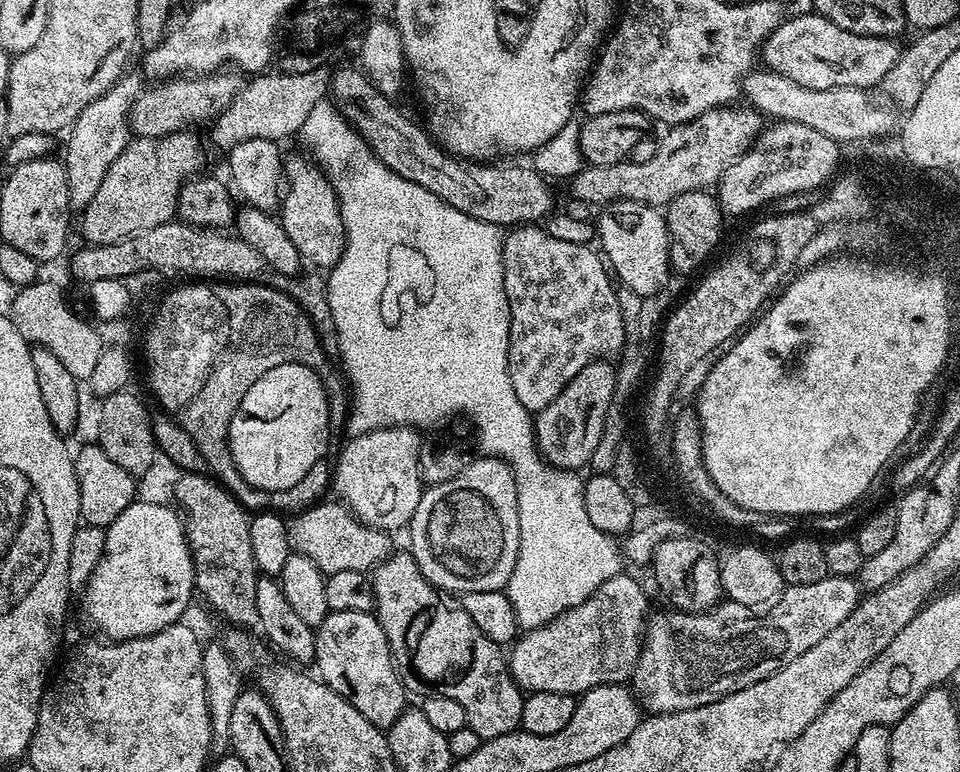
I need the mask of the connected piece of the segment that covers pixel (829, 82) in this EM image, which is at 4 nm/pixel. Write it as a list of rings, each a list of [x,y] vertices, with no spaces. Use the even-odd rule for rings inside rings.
[[[811,10],[805,12],[805,16],[796,16],[793,20],[792,17],[785,18],[774,34],[770,34],[762,49],[765,69],[813,90],[830,90],[832,87],[875,89],[883,85],[902,49],[893,37],[850,34],[850,30],[834,26],[834,22],[825,16]]]

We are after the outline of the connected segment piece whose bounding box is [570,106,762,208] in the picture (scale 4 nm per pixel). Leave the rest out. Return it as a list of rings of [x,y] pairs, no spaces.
[[[725,106],[715,108],[698,118],[694,118],[685,124],[677,124],[669,127],[664,137],[659,137],[656,153],[650,162],[629,162],[627,159],[614,165],[591,165],[580,169],[577,176],[571,177],[571,199],[581,200],[593,206],[610,204],[614,200],[629,200],[630,202],[642,202],[652,208],[666,206],[678,194],[686,194],[697,190],[708,190],[716,186],[720,176],[740,156],[746,154],[748,148],[753,147],[756,137],[762,131],[762,116],[751,106]]]

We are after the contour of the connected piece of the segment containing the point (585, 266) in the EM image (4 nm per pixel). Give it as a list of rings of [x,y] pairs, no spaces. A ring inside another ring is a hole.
[[[535,224],[516,226],[509,232],[512,233],[504,236],[504,289],[510,306],[510,386],[514,386],[518,402],[535,414],[550,406],[550,402],[562,394],[566,382],[570,382],[578,370],[601,358],[608,358],[611,352],[618,351],[622,346],[624,348],[626,325],[617,285],[595,247],[562,242],[551,236],[547,227]]]

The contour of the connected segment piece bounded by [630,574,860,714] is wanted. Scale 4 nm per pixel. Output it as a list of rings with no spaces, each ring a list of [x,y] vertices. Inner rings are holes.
[[[829,574],[820,582],[785,587],[762,611],[728,600],[706,612],[655,613],[646,624],[631,687],[652,714],[694,710],[718,702],[726,694],[757,684],[816,646],[856,609],[858,590],[855,579]]]

